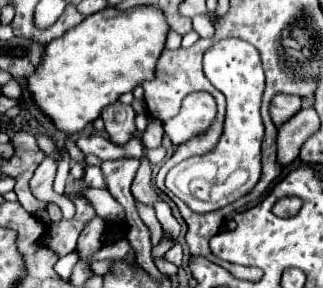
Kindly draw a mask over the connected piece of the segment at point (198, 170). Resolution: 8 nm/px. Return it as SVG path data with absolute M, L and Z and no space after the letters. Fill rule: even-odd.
M235 38L219 40L205 52L203 70L209 82L217 90L221 90L227 98L227 116L223 134L211 152L187 158L185 162L177 164L167 174L165 180L167 190L171 190L177 198L181 198L197 214L207 214L211 210L225 208L233 204L237 198L249 193L249 188L257 184L257 178L261 176L261 138L263 138L263 122L259 116L259 106L265 88L265 76L257 48Z

